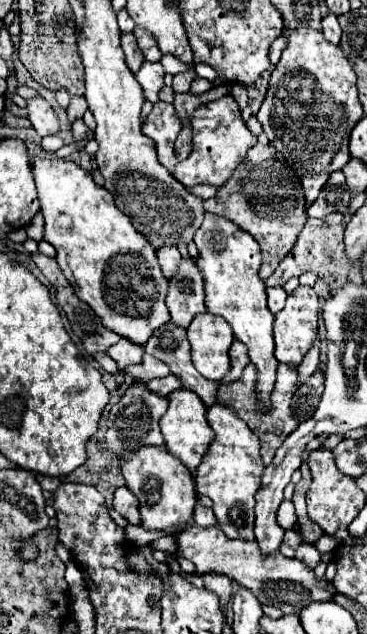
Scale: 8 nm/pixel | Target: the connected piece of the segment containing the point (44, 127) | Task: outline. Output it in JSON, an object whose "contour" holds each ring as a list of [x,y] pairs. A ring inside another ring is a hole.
{"contour":[[[37,97],[37,99],[27,101],[27,109],[29,109],[29,121],[35,127],[39,137],[59,133],[59,119],[57,119],[53,107],[45,99]]]}

